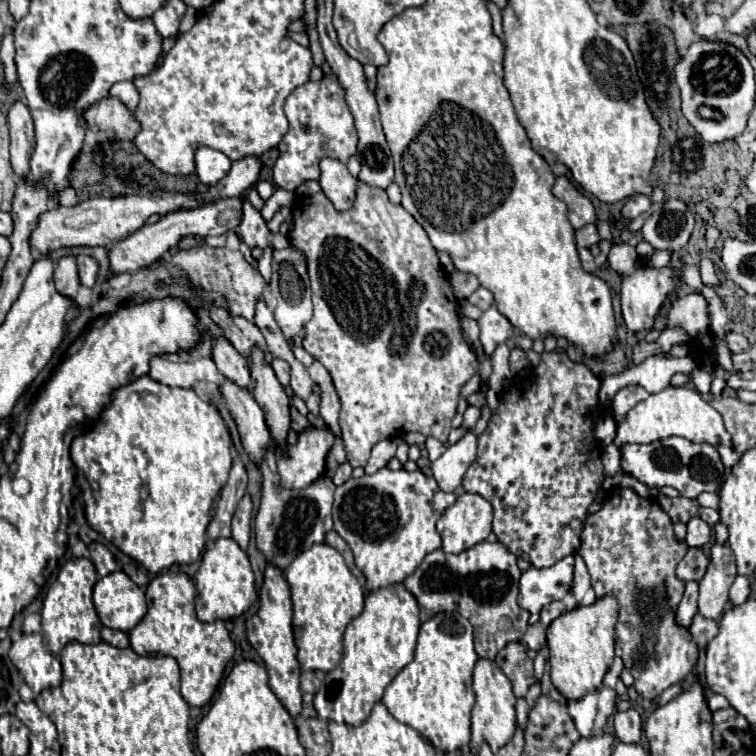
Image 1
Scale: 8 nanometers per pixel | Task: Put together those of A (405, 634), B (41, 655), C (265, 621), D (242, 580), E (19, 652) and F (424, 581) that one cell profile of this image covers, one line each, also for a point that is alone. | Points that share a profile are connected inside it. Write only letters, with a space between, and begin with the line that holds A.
A
B E
C
D
F

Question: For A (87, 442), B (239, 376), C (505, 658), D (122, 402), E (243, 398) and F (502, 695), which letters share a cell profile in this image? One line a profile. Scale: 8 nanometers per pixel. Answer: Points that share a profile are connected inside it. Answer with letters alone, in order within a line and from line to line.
A D
B
C
E
F

